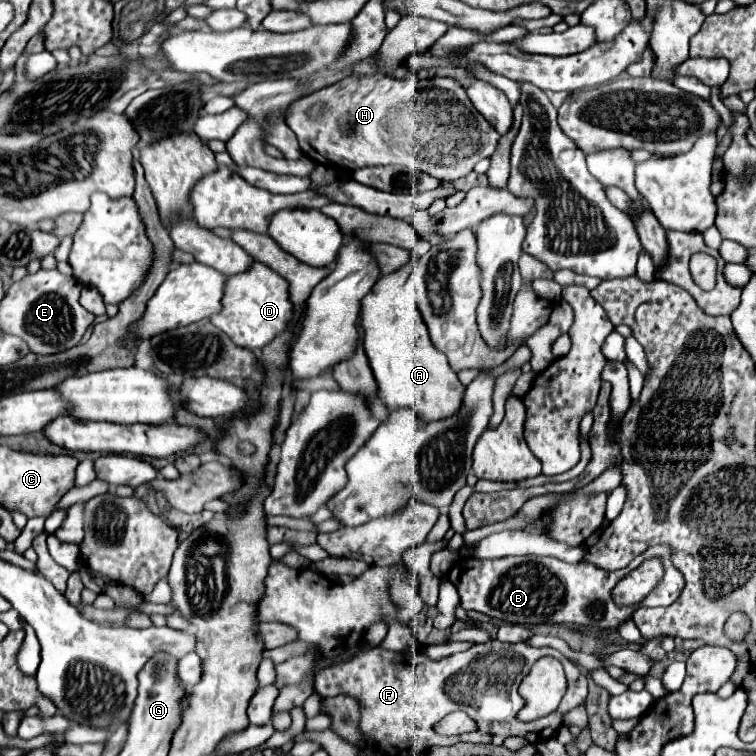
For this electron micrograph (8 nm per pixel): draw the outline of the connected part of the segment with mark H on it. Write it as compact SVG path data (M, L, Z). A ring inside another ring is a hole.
M348 76L296 100L288 108L286 122L296 132L302 152L320 164L346 170L402 164L414 172L428 172L440 182L466 176L476 162L496 152L500 140L500 134L468 102L464 86L444 76L430 80ZM320 98L330 108L322 118L312 120L306 110Z

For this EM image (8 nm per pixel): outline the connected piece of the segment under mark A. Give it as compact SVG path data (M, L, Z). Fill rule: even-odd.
M400 268L390 276L382 276L362 300L360 326L364 330L364 350L382 404L388 410L412 408L424 422L436 422L458 412L464 398L464 386L450 368L446 356L432 344L420 310L404 288L408 274L410 268Z

